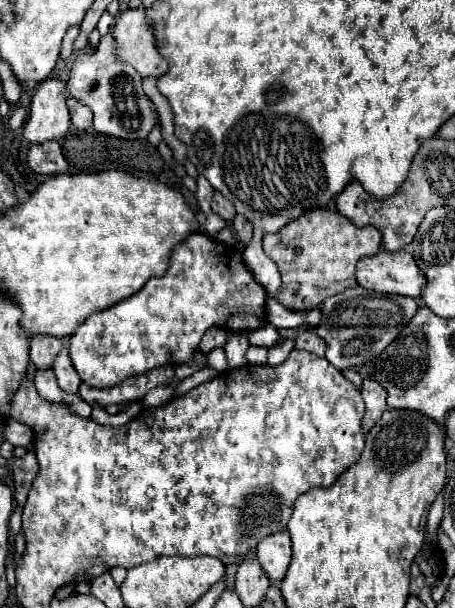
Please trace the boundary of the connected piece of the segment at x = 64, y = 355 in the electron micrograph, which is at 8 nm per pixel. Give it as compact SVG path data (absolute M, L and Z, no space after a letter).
M63 338L63 344L65 344L65 348L61 350L61 356L57 356L57 362L53 364L53 372L55 372L59 386L65 392L77 392L81 378L75 374L75 370L71 366L71 358L69 358L69 350L67 350L67 338Z

